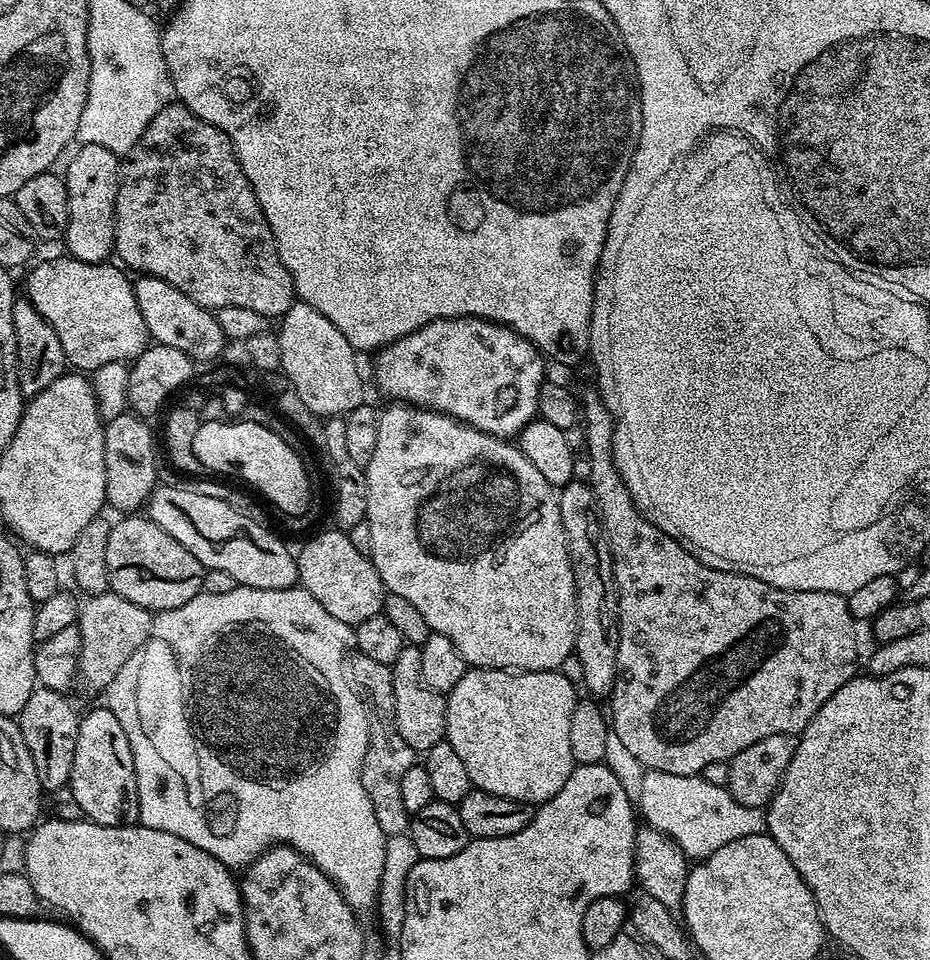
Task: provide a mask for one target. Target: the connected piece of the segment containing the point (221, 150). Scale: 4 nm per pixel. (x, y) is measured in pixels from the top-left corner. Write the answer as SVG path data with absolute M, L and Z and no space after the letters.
M179 102L170 103L162 110L158 110L158 114L154 114L150 126L142 134L140 143L128 153L123 161L120 169L120 185L116 195L116 247L114 252L117 257L120 255L119 263L125 269L133 273L136 271L136 274L162 278L162 282L170 282L170 286L186 294L186 298L198 302L198 306L209 310L226 306L242 306L242 310L258 310L258 314L263 316L281 318L297 299L296 287L292 284L290 274L276 249L274 234L262 214L262 206L258 206L258 198L238 162L230 138L222 134L222 130L210 126L210 122L195 116L185 104Z

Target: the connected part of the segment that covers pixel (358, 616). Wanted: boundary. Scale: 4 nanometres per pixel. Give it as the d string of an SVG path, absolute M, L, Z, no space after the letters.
M331 530L312 536L300 552L295 553L300 579L299 587L314 594L315 600L338 622L357 625L384 611L386 589L378 570L372 564L371 556L357 551L350 542L347 531Z

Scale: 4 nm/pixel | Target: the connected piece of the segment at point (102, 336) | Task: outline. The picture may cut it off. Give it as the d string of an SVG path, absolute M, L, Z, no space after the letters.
M61 254L57 260L42 261L28 276L26 299L54 328L67 363L84 374L117 366L123 360L132 362L150 344L133 281L128 281L129 273L123 267L113 264L82 262Z

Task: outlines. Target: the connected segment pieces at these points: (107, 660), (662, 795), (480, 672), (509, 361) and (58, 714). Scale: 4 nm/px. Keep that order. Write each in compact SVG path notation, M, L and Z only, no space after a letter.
M111 590L88 596L78 617L80 629L79 683L84 683L92 692L103 693L114 682L118 670L126 666L130 654L148 641L152 634L153 613L148 609L122 598Z
M645 771L642 778L642 794L638 801L638 812L647 827L669 836L685 856L696 862L705 860L710 854L714 854L714 850L722 850L726 842L734 842L750 834L765 834L768 826L768 817L764 808L742 806L728 793L727 788L706 782L703 775L683 776L682 774Z
M469 667L468 673L458 681L458 686L454 686L454 690L447 693L448 709L446 710L446 730L444 734L448 744L454 746L458 759L465 764L466 774L470 774L473 789L498 794L502 798L514 798L533 806L539 806L554 794L558 794L558 790L562 790L566 778L570 778L574 767L570 752L570 720L578 701L576 691L578 691L577 685L572 684L559 670L554 672L517 672L503 668Z
M459 316L458 318L446 318L445 320L432 320L426 326L422 326L402 338L398 338L393 344L388 344L385 348L379 349L375 353L374 359L376 359L376 388L382 395L389 396L387 398L389 401L414 404L417 408L429 408L432 412L441 412L454 417L462 424L477 428L479 432L501 438L519 437L520 431L531 420L537 419L538 400L534 400L534 388L540 388L546 382L546 380L538 380L538 378L546 378L545 357L540 349L535 348L526 337L519 336L513 328L507 328L504 324L496 324L493 320L483 320L477 316Z
M36 687L22 706L18 723L26 746L30 746L30 758L34 758L34 770L38 770L38 782L45 793L52 792L69 783L74 766L74 750L78 741L81 717L72 709L64 692Z

